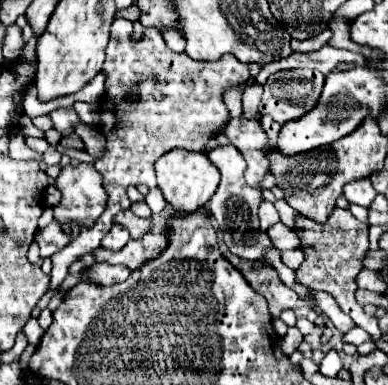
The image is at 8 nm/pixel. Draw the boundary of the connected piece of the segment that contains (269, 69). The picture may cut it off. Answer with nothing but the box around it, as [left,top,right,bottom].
[255,45,370,85]

